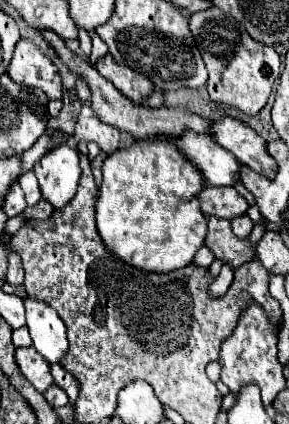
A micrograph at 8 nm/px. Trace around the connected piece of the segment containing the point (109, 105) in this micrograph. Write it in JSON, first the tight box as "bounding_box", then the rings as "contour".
{"bounding_box":[39,30,209,140],"contour":[[[39,30],[41,38],[55,50],[59,52],[59,58],[63,58],[65,66],[77,76],[81,78],[83,82],[87,82],[89,90],[91,90],[91,108],[95,112],[95,116],[109,124],[109,126],[115,126],[123,132],[129,132],[135,140],[145,140],[145,138],[151,138],[151,136],[161,136],[161,138],[177,138],[183,134],[185,128],[189,130],[195,130],[195,132],[201,132],[201,134],[207,134],[209,132],[209,120],[205,118],[199,118],[197,114],[193,114],[191,110],[187,108],[167,108],[167,106],[161,106],[161,108],[149,108],[149,106],[135,106],[133,102],[127,102],[127,96],[123,96],[119,90],[115,90],[115,86],[105,80],[87,60],[75,56],[61,38],[57,38],[55,32],[49,32],[49,30]]]}

